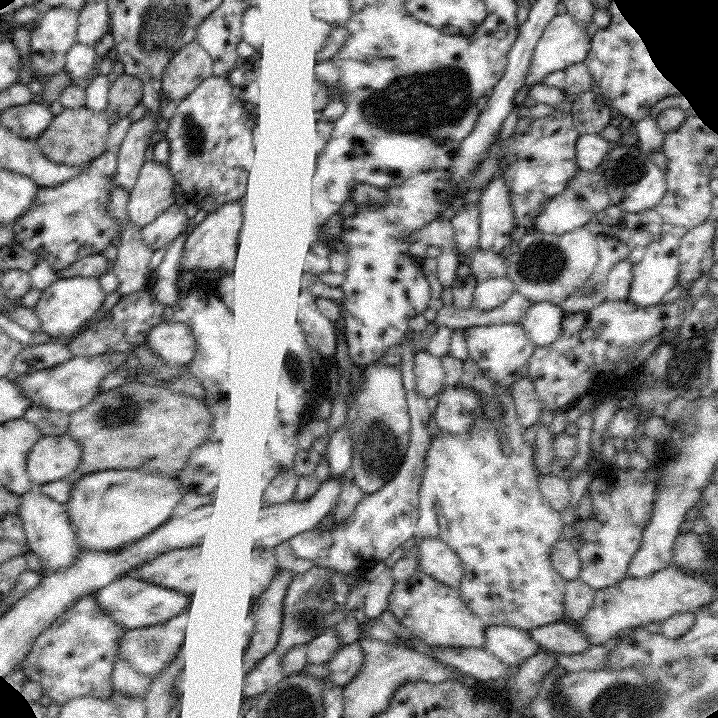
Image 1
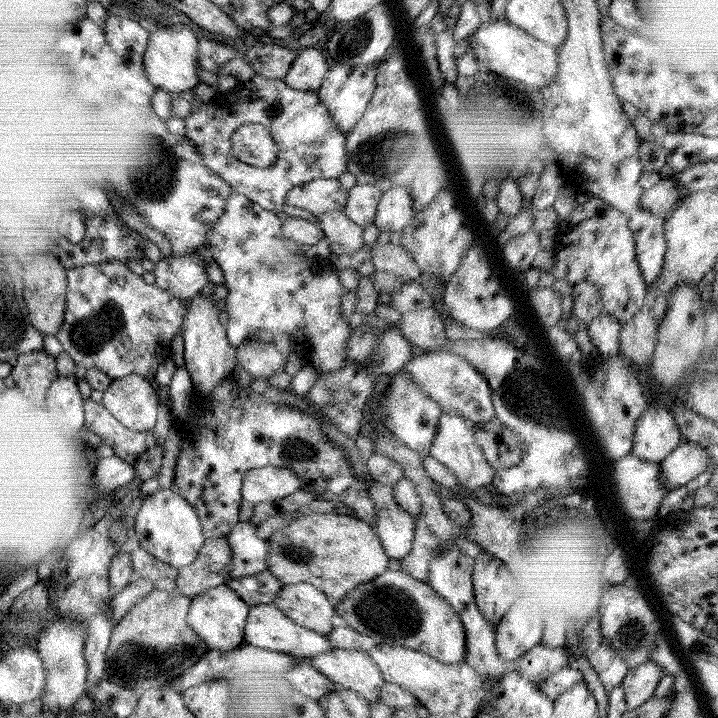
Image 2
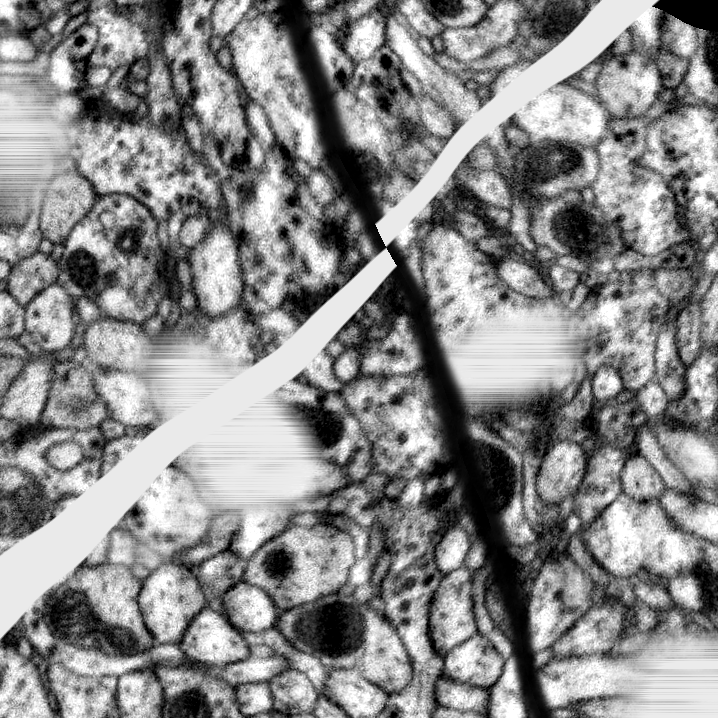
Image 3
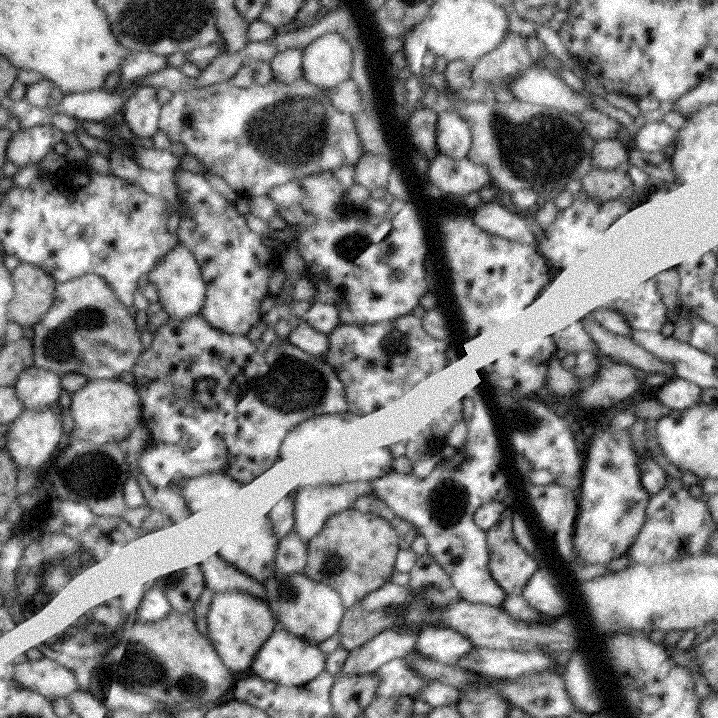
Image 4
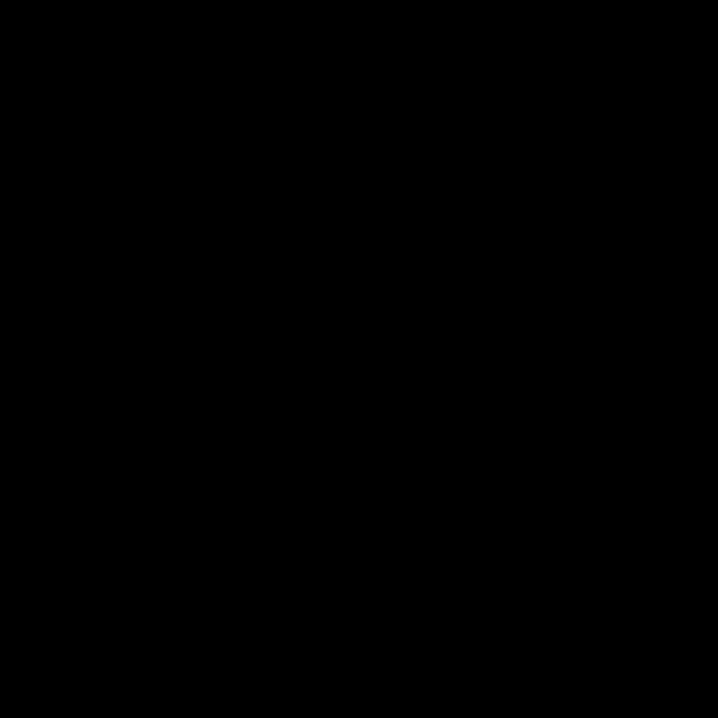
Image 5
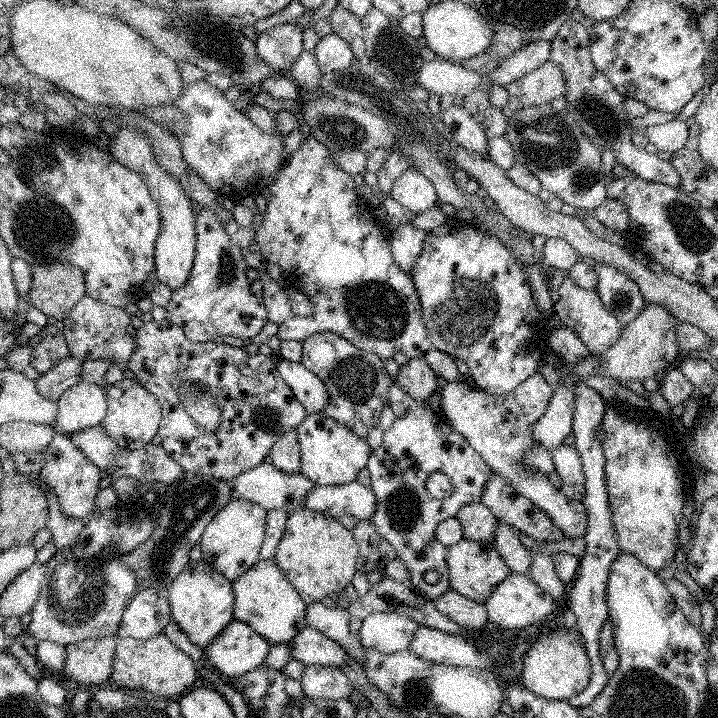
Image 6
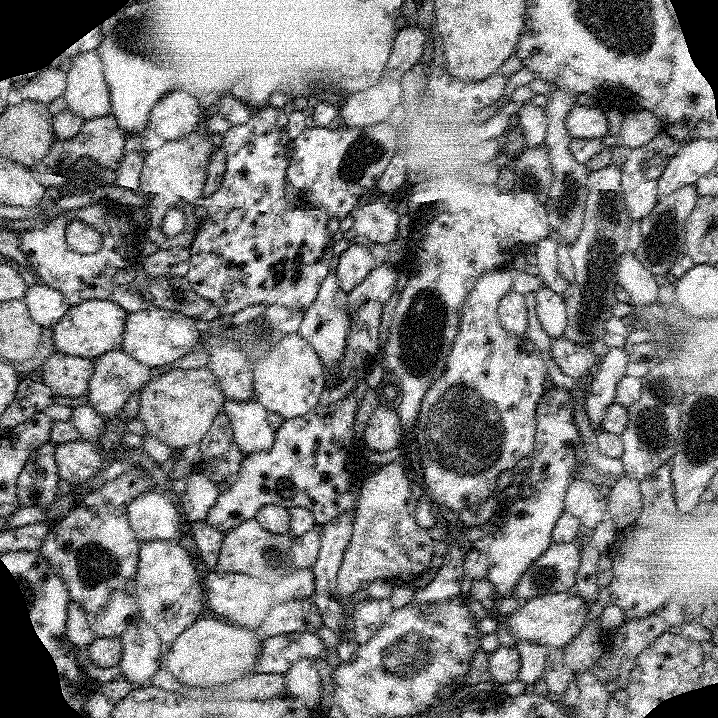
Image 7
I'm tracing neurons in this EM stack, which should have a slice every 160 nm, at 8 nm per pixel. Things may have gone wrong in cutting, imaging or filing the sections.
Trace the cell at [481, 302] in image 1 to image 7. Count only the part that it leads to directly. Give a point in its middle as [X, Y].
[550, 308]

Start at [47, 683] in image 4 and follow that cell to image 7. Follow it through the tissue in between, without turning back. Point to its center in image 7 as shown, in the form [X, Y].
[0, 283]

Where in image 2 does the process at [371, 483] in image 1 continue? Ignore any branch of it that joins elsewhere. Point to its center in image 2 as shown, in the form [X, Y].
[448, 378]

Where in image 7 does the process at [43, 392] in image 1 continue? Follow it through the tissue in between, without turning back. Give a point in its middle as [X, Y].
[251, 432]

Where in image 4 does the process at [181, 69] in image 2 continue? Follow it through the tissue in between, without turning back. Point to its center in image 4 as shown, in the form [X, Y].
[142, 111]

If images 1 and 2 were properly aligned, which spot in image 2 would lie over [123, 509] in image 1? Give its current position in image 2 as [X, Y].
[408, 606]

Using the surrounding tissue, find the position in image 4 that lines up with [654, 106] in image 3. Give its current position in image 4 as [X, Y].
[560, 0]

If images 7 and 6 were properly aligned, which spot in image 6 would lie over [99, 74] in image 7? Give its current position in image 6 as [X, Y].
[19, 429]

